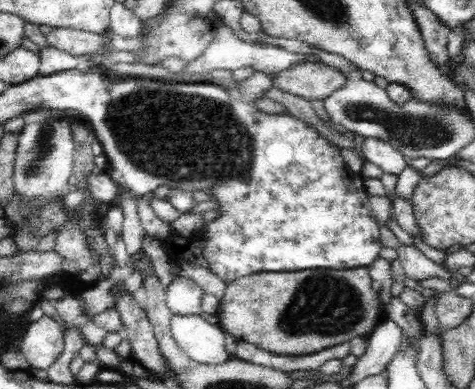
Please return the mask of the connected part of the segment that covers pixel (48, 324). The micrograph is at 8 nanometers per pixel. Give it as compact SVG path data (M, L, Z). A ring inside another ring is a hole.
M47 314L29 324L26 334L19 343L19 349L31 368L46 371L49 369L49 365L63 351L62 335L61 325Z

